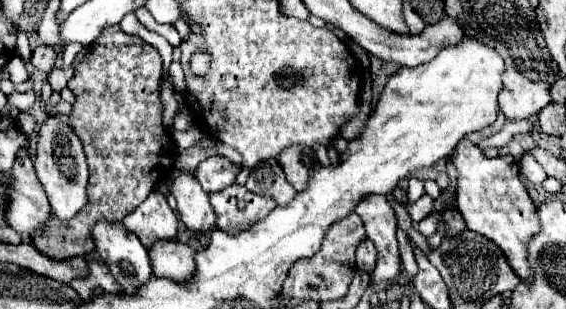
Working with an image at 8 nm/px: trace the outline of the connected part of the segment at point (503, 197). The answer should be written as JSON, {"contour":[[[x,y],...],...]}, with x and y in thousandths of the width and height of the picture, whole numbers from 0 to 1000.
{"contour":[[[816,450],[795,502],[795,534],[806,540],[806,670],[823,709],[827,741],[869,773],[898,832],[905,871],[922,909],[940,903],[940,877],[929,845],[929,786],[943,748],[951,748],[951,709],[943,657],[919,586],[919,540],[905,502],[859,508],[855,489],[827,450]]]}

